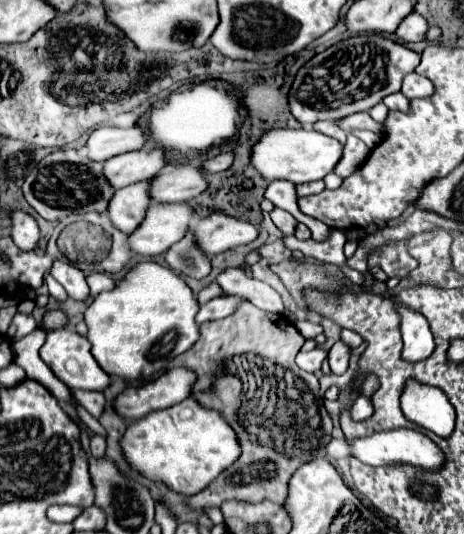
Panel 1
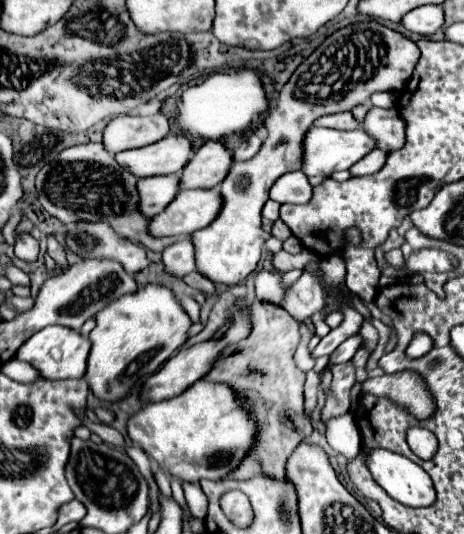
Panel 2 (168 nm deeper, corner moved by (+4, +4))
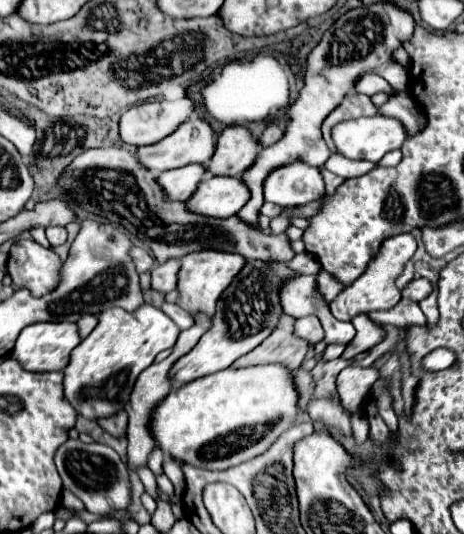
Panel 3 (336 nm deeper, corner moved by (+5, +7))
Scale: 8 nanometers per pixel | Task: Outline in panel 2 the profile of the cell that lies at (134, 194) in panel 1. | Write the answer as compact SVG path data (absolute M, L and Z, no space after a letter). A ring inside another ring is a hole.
M152 176L140 178L136 184L140 196L140 214L152 218L166 208L168 202L178 194L178 176ZM170 182L170 186L168 186Z

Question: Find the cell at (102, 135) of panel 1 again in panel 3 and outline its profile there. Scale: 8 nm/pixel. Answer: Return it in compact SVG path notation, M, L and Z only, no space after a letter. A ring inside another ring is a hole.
M145 101L121 115L119 133L129 145L151 145L171 135L195 111L195 101Z

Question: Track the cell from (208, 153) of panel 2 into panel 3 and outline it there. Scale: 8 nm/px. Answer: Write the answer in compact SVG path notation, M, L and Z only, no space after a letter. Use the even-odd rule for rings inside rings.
M231 125L217 137L217 149L207 163L207 175L241 175L259 155L259 139L247 127Z

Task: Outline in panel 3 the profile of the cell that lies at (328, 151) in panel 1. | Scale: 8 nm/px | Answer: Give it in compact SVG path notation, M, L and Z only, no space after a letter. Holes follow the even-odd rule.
M385 115L359 117L333 127L333 141L347 159L379 161L387 151L399 149L407 139L401 121Z

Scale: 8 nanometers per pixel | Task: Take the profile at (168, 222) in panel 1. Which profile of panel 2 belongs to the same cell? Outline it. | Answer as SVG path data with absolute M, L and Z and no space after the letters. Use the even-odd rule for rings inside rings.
M216 188L212 190L182 190L178 196L164 208L164 212L156 214L150 224L148 224L148 234L156 238L166 238L166 236L184 236L184 234L194 234L200 228L206 228L218 214L222 204L220 192Z

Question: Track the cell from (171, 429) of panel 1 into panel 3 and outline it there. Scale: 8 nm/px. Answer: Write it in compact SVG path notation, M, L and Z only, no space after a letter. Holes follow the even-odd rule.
M269 363L245 369L227 367L223 371L207 375L203 379L189 381L173 389L153 411L155 415L151 419L151 431L165 455L171 455L173 459L189 463L193 467L223 471L265 453L273 445L273 441L293 425L297 403L299 391L295 387L291 371L285 365Z

